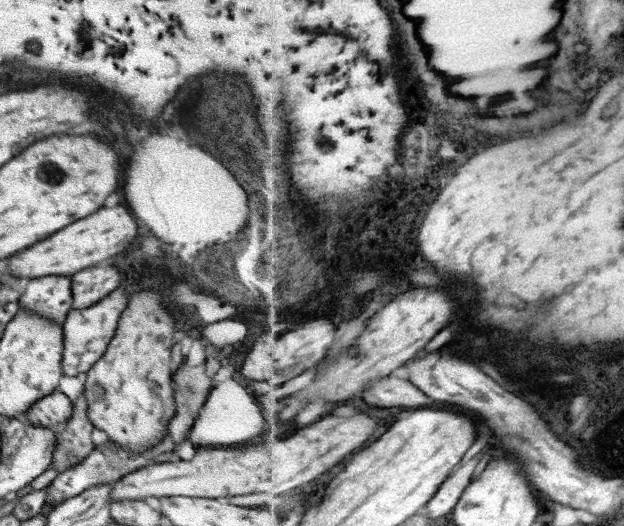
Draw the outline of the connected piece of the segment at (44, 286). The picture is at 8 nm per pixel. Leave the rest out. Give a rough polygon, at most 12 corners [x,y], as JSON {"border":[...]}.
{"border":[[70,277],[27,280],[18,306],[61,323]]}

